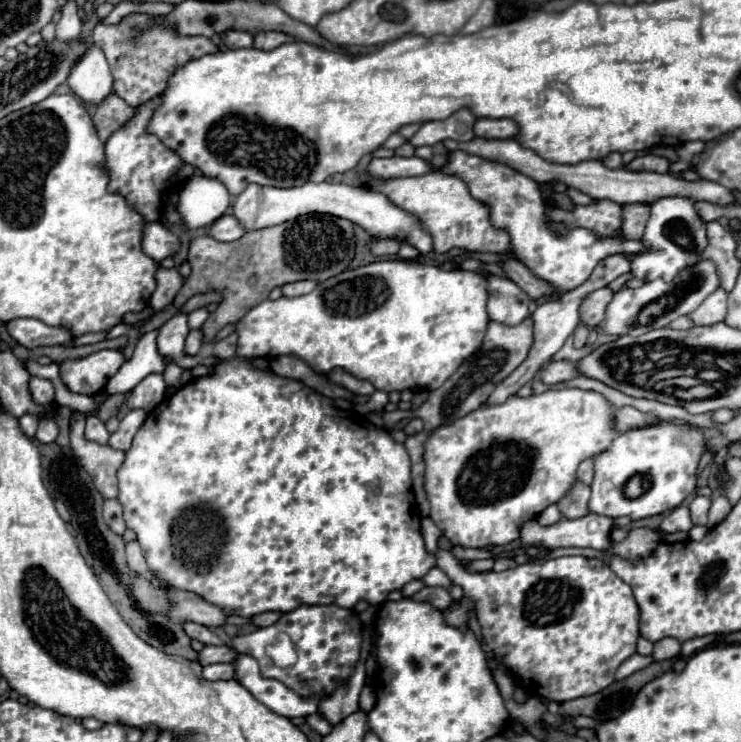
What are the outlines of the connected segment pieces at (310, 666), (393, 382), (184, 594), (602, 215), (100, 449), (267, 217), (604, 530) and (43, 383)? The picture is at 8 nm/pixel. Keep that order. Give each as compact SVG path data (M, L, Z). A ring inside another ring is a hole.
M299 607L295 611L283 613L283 617L265 629L257 629L249 635L239 635L233 637L233 647L239 653L247 653L251 657L255 657L259 661L261 667L261 675L263 677L271 677L271 679L279 679L283 685L287 685L289 689L293 689L295 693L309 697L309 695L329 695L343 679L349 679L359 653L361 653L361 631L363 631L363 623L357 617L357 611L351 609L343 609L343 607ZM277 633L289 633L289 637L293 639L295 651L297 651L297 663L281 669L277 667L271 657L267 655L265 647L269 643L273 643Z
M373 261L357 269L319 283L315 291L301 297L279 297L277 301L261 301L241 321L237 321L237 355L239 357L277 357L295 355L317 373L331 373L335 367L357 379L367 379L381 391L403 389L437 389L457 367L477 351L483 341L489 317L485 311L487 293L485 279L471 271L443 271L435 265L415 261Z
M175 591L175 605L169 615L179 621L193 621L207 627L223 627L227 621L219 607L207 603L201 595L191 591Z
M607 199L587 207L577 205L573 211L549 207L547 215L551 221L561 221L567 227L587 227L599 237L613 237L621 227L621 207Z
M81 411L71 413L71 449L83 469L91 475L97 491L105 499L115 499L119 493L117 469L121 467L125 453L85 439L85 413Z
M303 183L291 189L277 189L277 187L263 187L263 185L247 185L247 189L233 199L233 215L241 223L245 231L251 229L265 229L273 227L299 215L307 213L327 213L335 217L349 219L351 223L361 225L373 239L389 239L389 237L405 237L405 243L419 249L419 253L431 251L431 237L421 229L419 221L409 215L407 211L395 207L383 193L377 193L367 187L349 187L341 183Z
M597 513L573 521L563 519L549 527L543 527L537 521L527 521L521 527L519 541L523 545L539 545L547 549L557 549L557 547L607 549L611 545L609 539L611 527L613 527L613 519Z
M31 377L31 393L33 393L33 399L35 399L39 405L49 405L49 403L53 403L53 399L55 399L53 385L51 385L51 381L47 381L47 379Z

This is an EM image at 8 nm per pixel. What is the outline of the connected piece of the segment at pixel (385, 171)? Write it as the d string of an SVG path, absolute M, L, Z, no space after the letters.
M389 157L389 159L373 159L369 165L371 177L391 179L391 177L409 177L409 175L425 175L433 171L429 161L419 157Z

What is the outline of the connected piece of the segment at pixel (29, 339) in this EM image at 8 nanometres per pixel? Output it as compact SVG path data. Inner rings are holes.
M13 319L9 321L9 333L27 349L39 345L71 345L71 333L67 329L47 327L37 319Z

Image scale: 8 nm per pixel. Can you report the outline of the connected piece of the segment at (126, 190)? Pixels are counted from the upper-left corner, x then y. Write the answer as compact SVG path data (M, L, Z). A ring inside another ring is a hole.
M159 97L143 103L137 109L137 115L115 135L109 137L105 143L105 155L107 155L107 171L109 171L109 191L121 193L127 203L131 203L145 221L157 221L161 213L161 203L165 199L165 181L181 167L181 157L167 149L155 135L149 135L145 131L145 125L153 113L153 109L159 105Z

